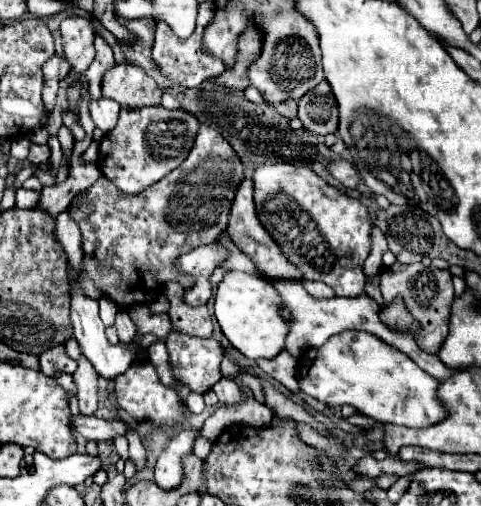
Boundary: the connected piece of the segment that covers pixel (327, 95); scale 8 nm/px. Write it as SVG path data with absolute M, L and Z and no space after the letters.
M321 81L309 95L299 101L299 119L307 131L317 135L335 133L339 127L339 111L335 95L327 81Z

